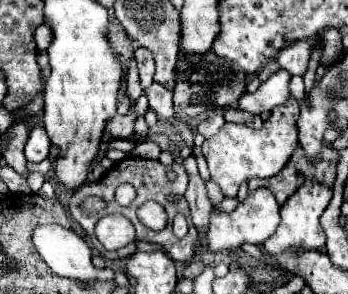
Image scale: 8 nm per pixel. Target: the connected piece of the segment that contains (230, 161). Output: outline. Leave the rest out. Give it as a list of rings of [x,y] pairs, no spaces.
[[[288,99],[284,105],[278,105],[276,109],[272,109],[270,119],[266,119],[260,129],[248,129],[246,125],[240,125],[240,123],[226,123],[218,135],[204,141],[202,153],[208,161],[212,181],[220,185],[226,197],[236,197],[238,187],[244,181],[252,177],[268,179],[288,163],[288,157],[298,145],[298,139],[296,139],[298,117],[300,117],[298,101]]]

